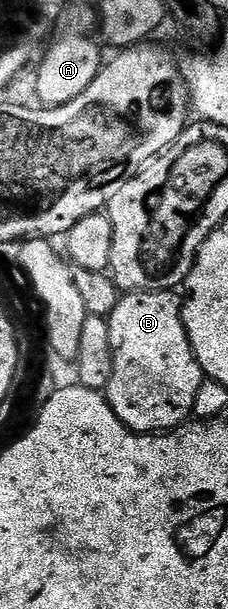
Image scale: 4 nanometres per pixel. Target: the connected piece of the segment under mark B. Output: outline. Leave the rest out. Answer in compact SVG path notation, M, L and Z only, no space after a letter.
M173 290L131 291L119 298L108 317L112 337L112 381L104 392L110 407L130 430L139 433L173 431L191 418L196 393L203 381L202 366L196 361L182 320L182 299Z

